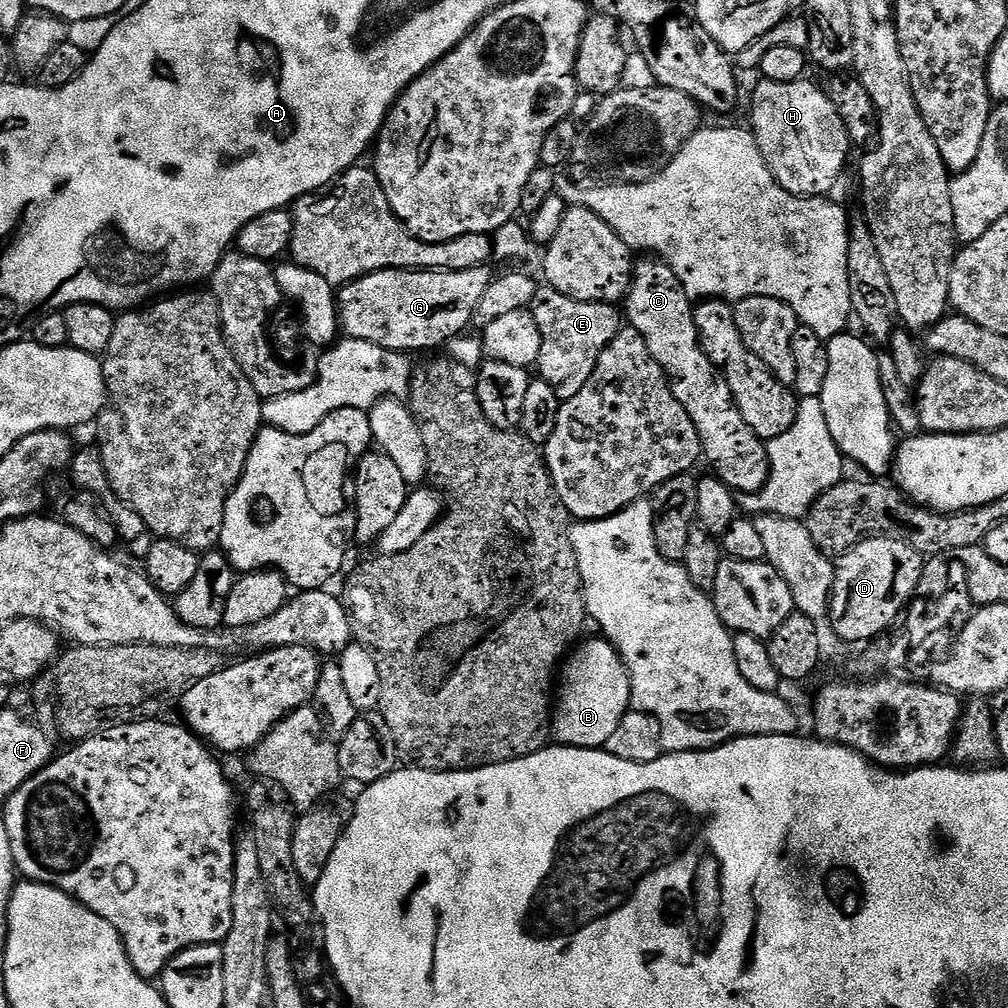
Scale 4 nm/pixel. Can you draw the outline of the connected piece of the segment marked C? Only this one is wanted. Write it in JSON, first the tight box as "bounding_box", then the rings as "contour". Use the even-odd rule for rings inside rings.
{"bounding_box":[622,259,768,494],"contour":[[[644,259],[648,260],[635,261],[632,285],[628,287],[628,295],[622,304],[627,323],[634,330],[638,330],[638,334],[642,334],[642,339],[646,341],[646,350],[650,350],[654,362],[662,366],[674,398],[678,398],[682,410],[690,414],[690,422],[694,422],[698,430],[703,459],[706,464],[708,460],[709,466],[712,467],[709,469],[726,487],[737,494],[759,492],[768,480],[768,449],[765,441],[761,440],[758,434],[754,434],[750,426],[746,426],[746,418],[742,418],[734,402],[734,394],[730,394],[730,386],[726,386],[726,378],[716,369],[714,362],[706,358],[698,338],[698,326],[694,322],[694,301],[686,294],[682,282],[678,282],[678,274],[674,274],[674,270],[670,270],[668,263],[662,259]]]}

